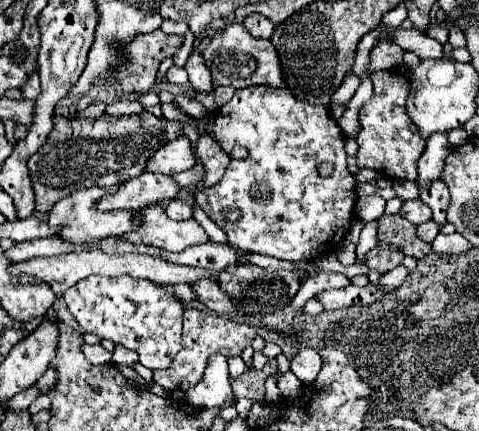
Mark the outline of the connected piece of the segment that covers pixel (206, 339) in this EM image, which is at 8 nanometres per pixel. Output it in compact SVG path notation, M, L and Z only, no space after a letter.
M187 308L183 312L183 342L179 354L173 358L171 366L165 370L155 370L153 372L153 382L163 386L165 390L189 390L195 386L207 368L207 362L213 354L223 354L225 358L241 356L241 352L253 342L257 336L255 328L249 324L237 324L237 322L223 322L211 314Z

